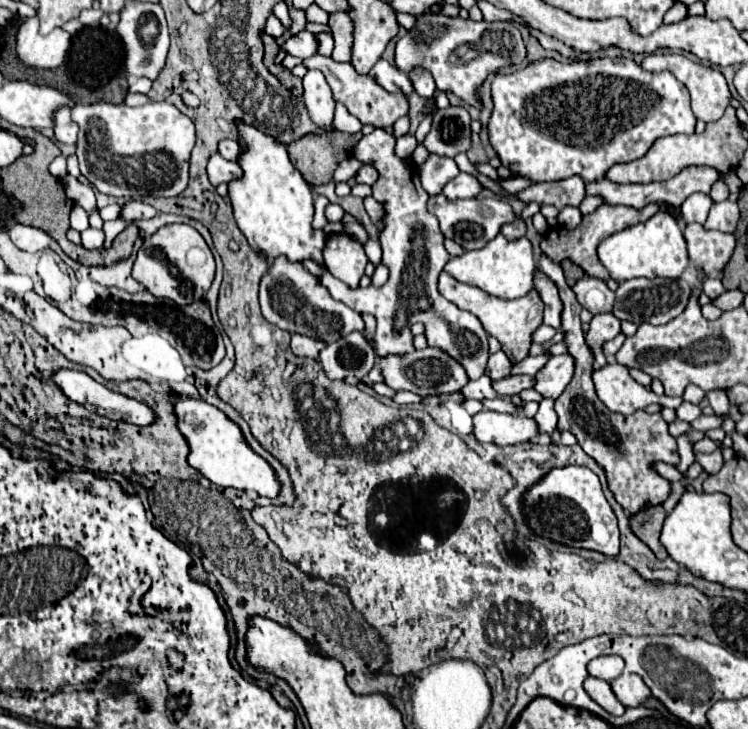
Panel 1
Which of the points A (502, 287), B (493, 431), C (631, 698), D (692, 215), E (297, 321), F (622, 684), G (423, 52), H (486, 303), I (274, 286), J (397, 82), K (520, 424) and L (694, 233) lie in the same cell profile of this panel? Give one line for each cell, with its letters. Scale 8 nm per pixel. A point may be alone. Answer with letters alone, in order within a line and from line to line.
A
B K
C F
D
E I
G
H
J
L

